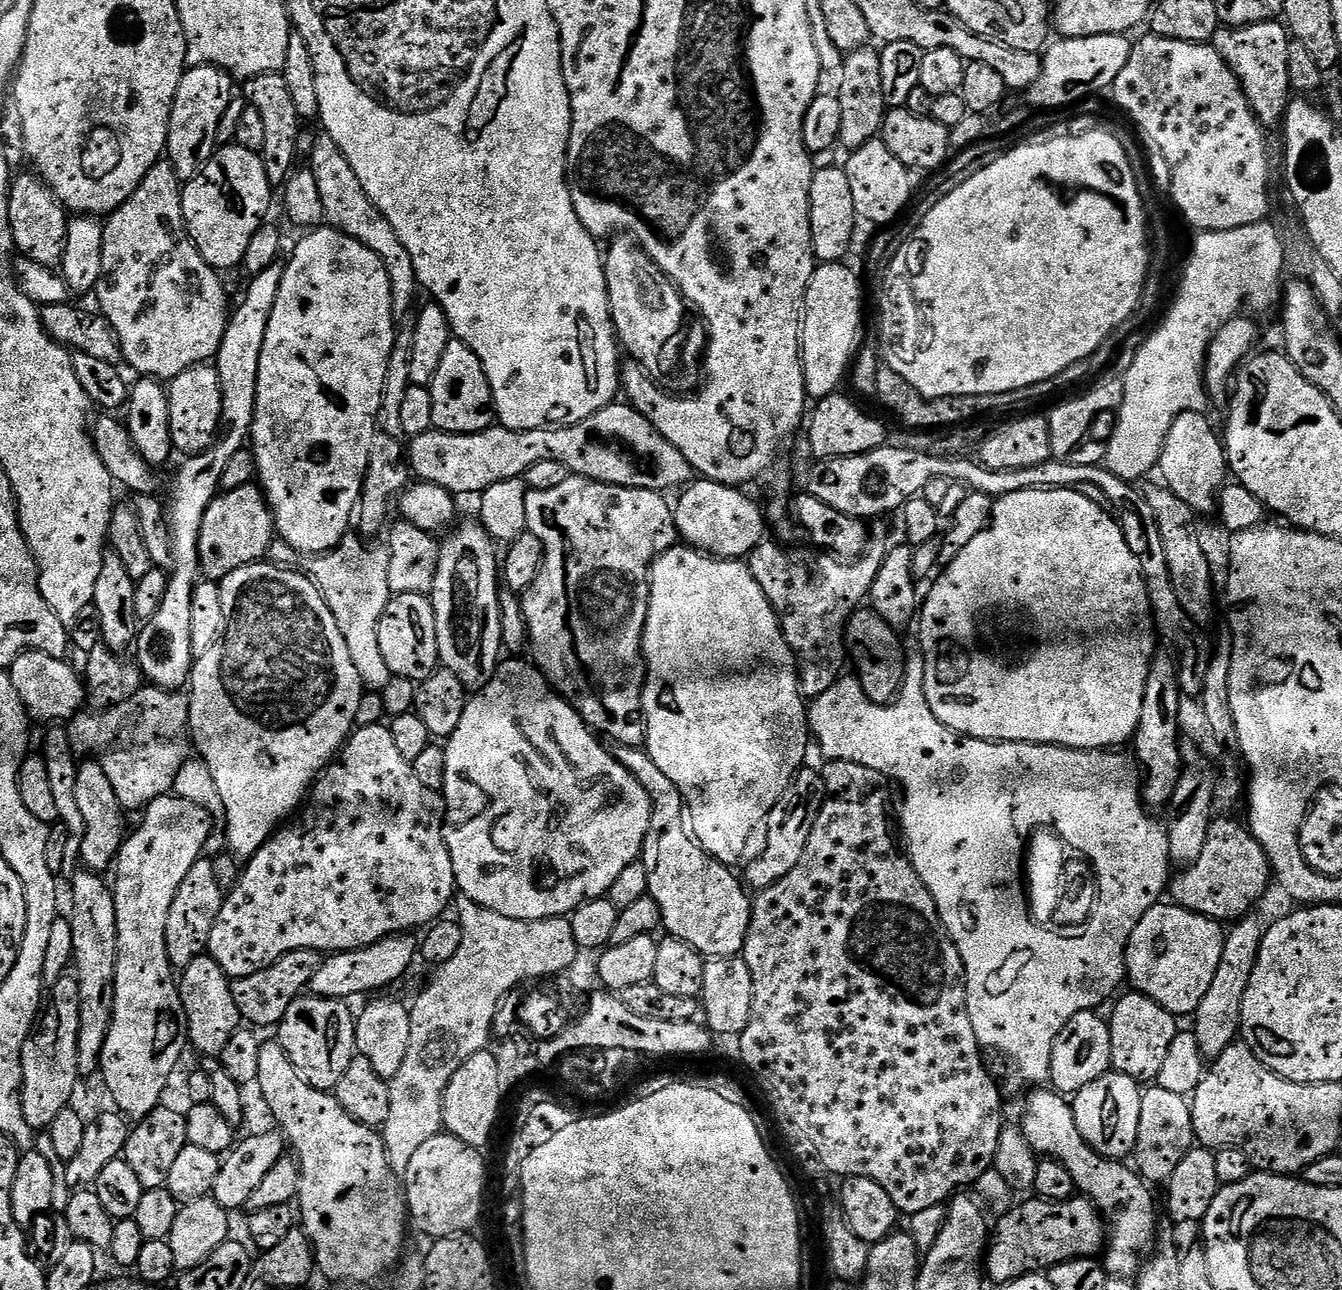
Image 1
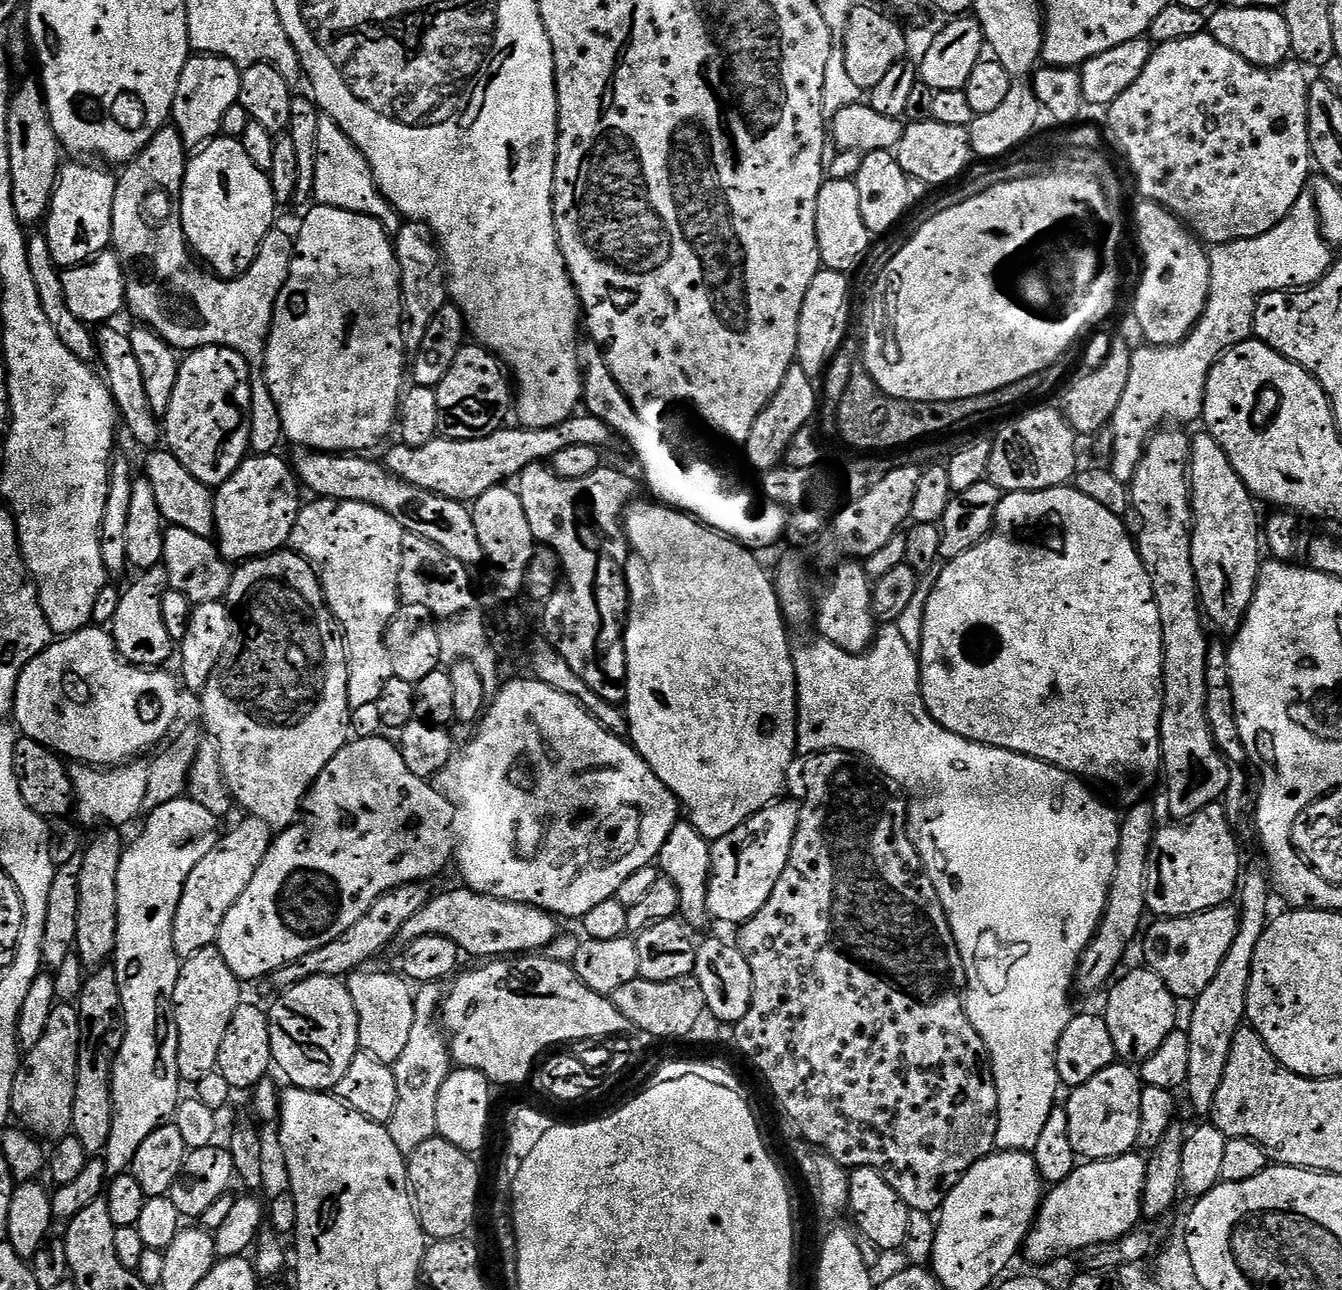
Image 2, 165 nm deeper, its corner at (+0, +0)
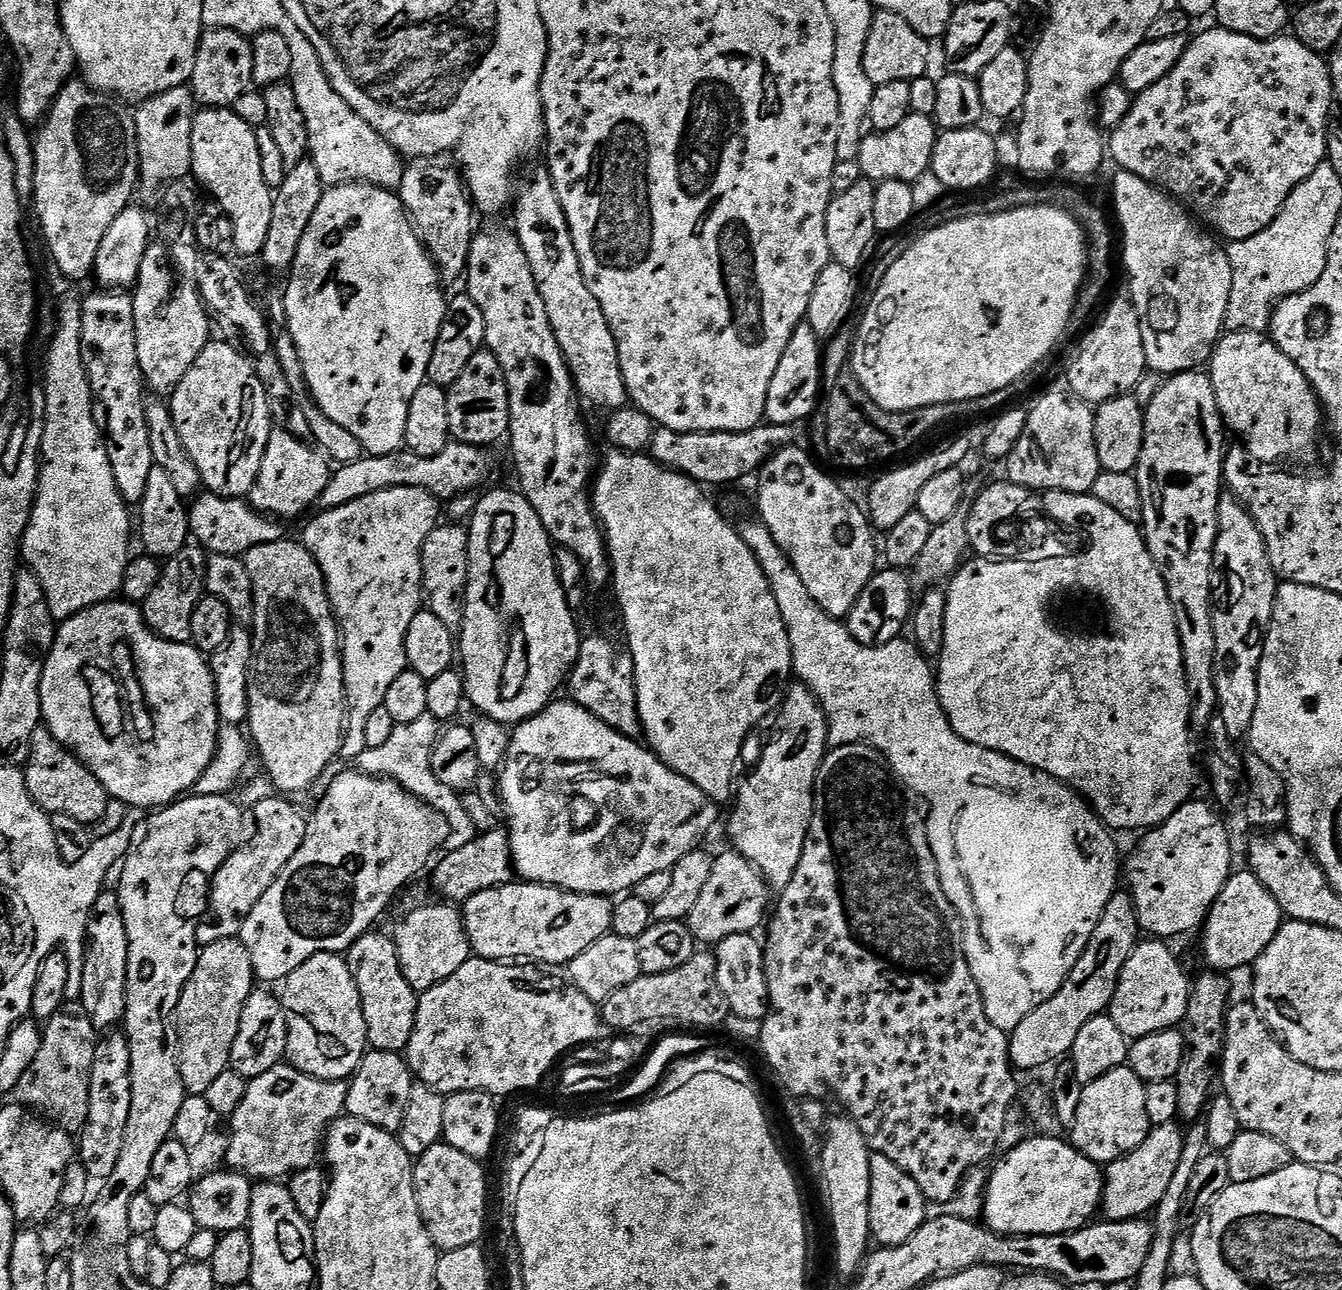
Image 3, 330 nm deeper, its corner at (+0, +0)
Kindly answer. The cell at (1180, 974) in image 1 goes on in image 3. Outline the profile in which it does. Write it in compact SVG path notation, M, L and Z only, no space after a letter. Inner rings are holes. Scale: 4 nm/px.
M1250 870L1233 871L1228 877L1222 894L1218 894L1216 904L1208 912L1208 919L1202 925L1204 932L1204 960L1209 969L1221 974L1232 974L1235 968L1255 965L1266 946L1274 942L1281 924L1285 923L1284 911L1274 902L1274 894L1258 882Z

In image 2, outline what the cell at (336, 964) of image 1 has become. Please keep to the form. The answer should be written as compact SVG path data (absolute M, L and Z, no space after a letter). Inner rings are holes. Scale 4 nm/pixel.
M459 886L460 888L452 888L449 892L440 892L431 897L426 906L422 906L422 910L418 910L418 914L414 914L414 918L410 918L410 922L406 922L406 926L402 926L402 930L396 936L396 944L400 946L407 946L418 942L418 938L426 938L427 936L445 936L453 940L457 946L460 947L461 953L467 954L468 952L472 956L484 956L480 958L512 958L517 954L534 954L539 950L544 950L551 945L552 941L556 939L558 935L557 917L553 916L551 912L544 912L541 908L535 908L533 904L515 904L513 900L500 900L497 896L487 896L484 892L476 892L472 888L467 886Z

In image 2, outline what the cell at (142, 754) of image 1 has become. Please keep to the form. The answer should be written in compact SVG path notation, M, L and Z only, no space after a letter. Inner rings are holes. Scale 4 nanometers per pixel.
M142 760L129 761L125 765L98 769L94 766L76 764L71 767L72 787L75 803L80 808L80 818L88 826L98 822L110 826L121 826L132 821L145 809L149 782L149 765Z

